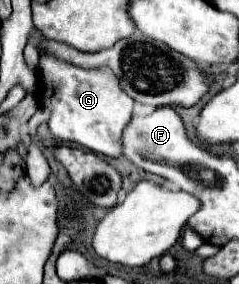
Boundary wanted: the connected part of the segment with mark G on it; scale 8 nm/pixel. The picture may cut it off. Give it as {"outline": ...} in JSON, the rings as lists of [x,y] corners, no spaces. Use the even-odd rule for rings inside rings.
{"outline":[[[45,49],[39,51],[39,89],[37,101],[45,109],[51,111],[49,129],[57,141],[73,141],[83,145],[85,149],[107,155],[119,157],[121,155],[121,133],[123,127],[129,123],[133,113],[133,99],[121,89],[119,79],[113,75],[111,69],[83,69],[71,65],[67,61],[49,55]]]}

